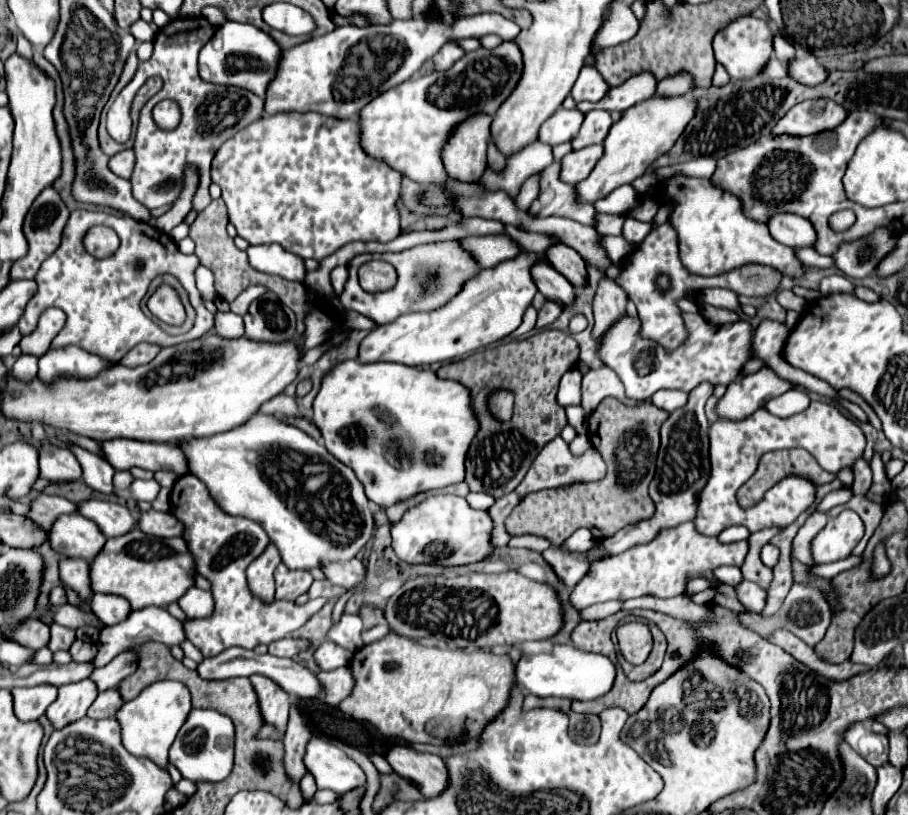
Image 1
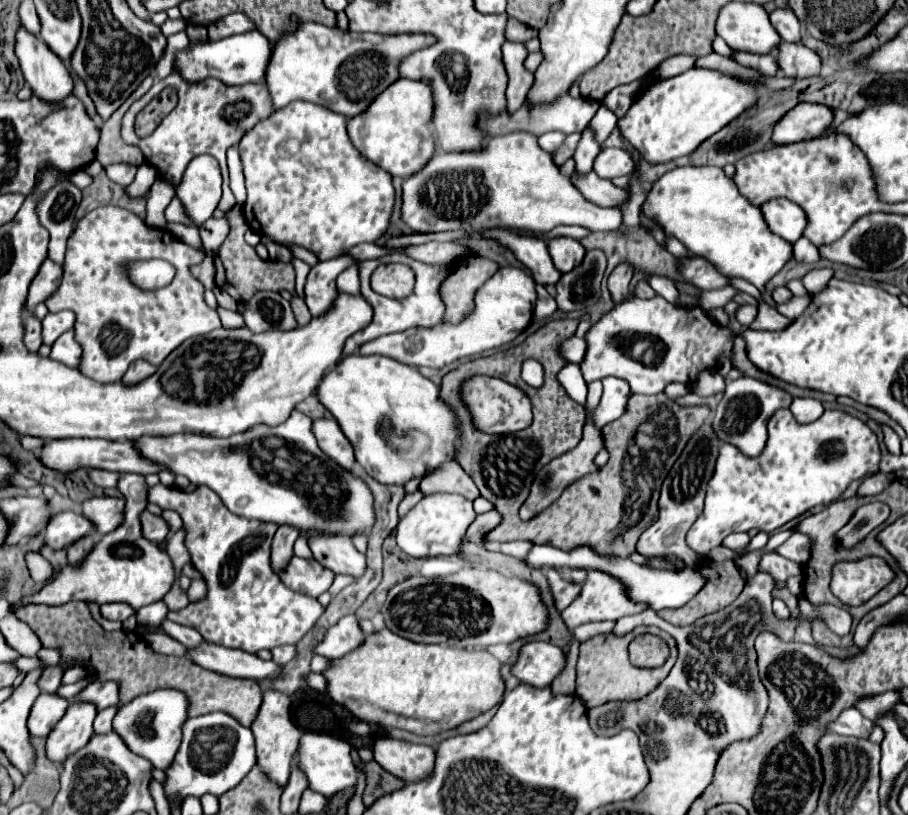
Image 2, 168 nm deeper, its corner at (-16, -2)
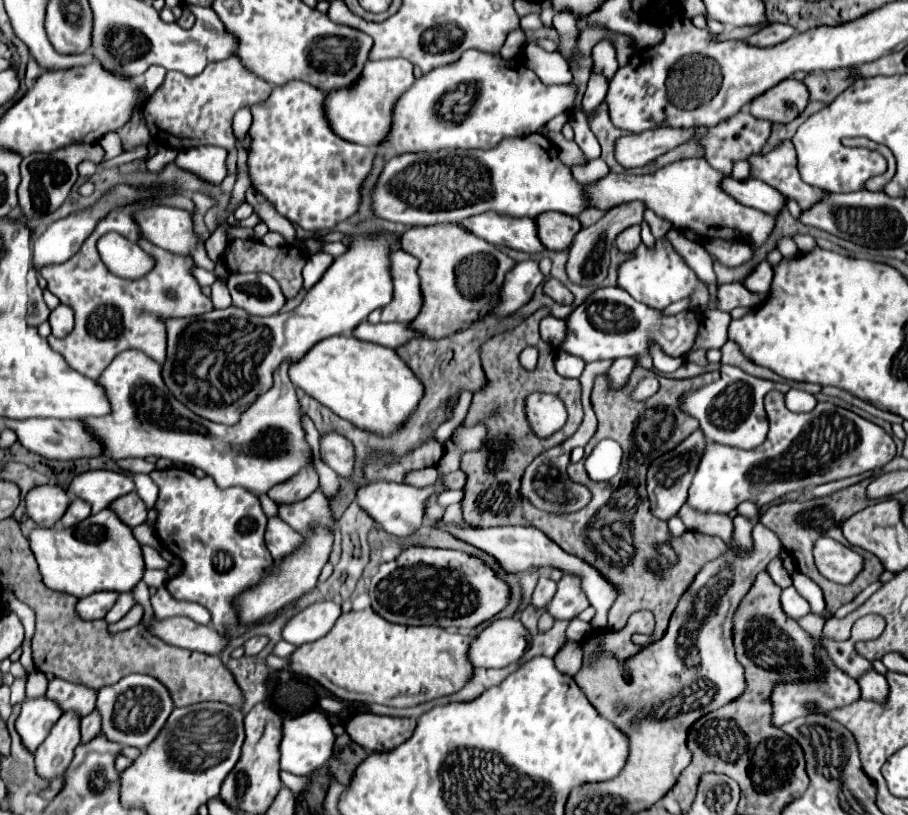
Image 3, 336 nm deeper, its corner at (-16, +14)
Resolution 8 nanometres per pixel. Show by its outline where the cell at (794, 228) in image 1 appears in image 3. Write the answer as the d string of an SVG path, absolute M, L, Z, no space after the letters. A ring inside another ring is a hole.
M726 176L720 182L720 188L732 196L734 200L738 200L744 206L762 210L766 214L778 214L780 208L786 204L786 198L780 192L774 192L774 188L770 188L768 184L764 184L762 180L750 178L750 180L734 180L732 176Z

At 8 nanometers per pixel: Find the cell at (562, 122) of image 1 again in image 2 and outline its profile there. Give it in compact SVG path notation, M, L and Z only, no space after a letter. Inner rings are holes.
M554 130L554 132L546 132L546 134L540 136L540 146L548 152L554 152L558 146L564 144L564 140L566 140L566 134Z

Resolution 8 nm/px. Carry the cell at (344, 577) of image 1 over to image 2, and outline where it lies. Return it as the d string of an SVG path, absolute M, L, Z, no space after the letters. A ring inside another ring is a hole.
M310 532L308 544L314 558L334 574L348 574L360 578L366 570L366 556L354 548L350 538L320 536L316 532Z

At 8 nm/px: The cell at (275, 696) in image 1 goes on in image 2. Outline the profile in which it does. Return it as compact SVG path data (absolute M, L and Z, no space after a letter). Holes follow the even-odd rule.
M266 690L264 692L264 702L260 706L260 712L256 716L256 722L252 724L252 732L256 738L256 754L258 754L258 766L262 772L270 778L276 780L278 784L286 784L290 776L290 766L292 766L292 756L298 752L298 744L304 732L295 724L292 719L292 698L276 692L276 690Z

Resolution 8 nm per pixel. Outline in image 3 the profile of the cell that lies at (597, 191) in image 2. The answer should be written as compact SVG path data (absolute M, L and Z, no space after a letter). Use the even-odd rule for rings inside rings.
M548 132L548 138L558 146L560 160L562 160L566 166L582 164L582 162L586 160L586 156L584 156L584 154L582 154L582 150L578 148L578 144L576 144L576 142L566 140L560 132Z

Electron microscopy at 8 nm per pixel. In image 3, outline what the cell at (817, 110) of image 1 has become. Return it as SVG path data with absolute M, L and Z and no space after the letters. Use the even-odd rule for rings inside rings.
M788 78L766 90L764 94L756 96L756 100L750 102L750 112L756 118L786 124L794 120L806 108L806 104L808 88L800 80Z

